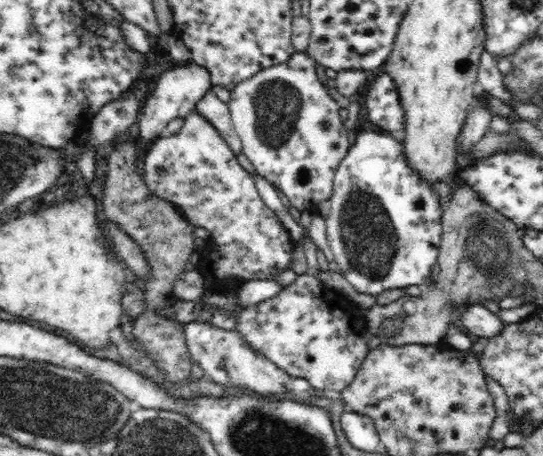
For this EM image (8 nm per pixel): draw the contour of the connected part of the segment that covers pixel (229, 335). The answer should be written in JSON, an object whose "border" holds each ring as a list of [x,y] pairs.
{"border":[[[194,321],[183,324],[183,336],[191,357],[215,383],[223,387],[239,387],[259,395],[281,395],[288,392],[289,374],[275,366],[265,355],[251,348],[243,334],[235,330],[219,329],[210,322]]]}

